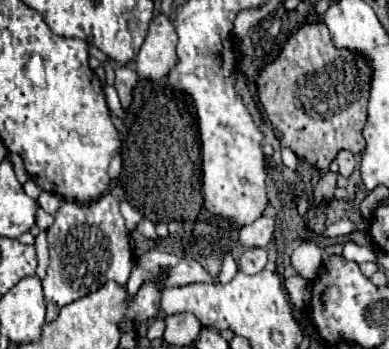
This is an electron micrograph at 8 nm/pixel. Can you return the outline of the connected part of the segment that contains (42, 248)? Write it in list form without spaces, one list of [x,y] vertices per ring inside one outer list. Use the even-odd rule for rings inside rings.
[[[44,232],[38,234],[34,246],[36,246],[36,252],[38,252],[38,270],[36,270],[36,276],[44,278],[46,268],[48,268],[48,244],[46,244],[46,234]]]

